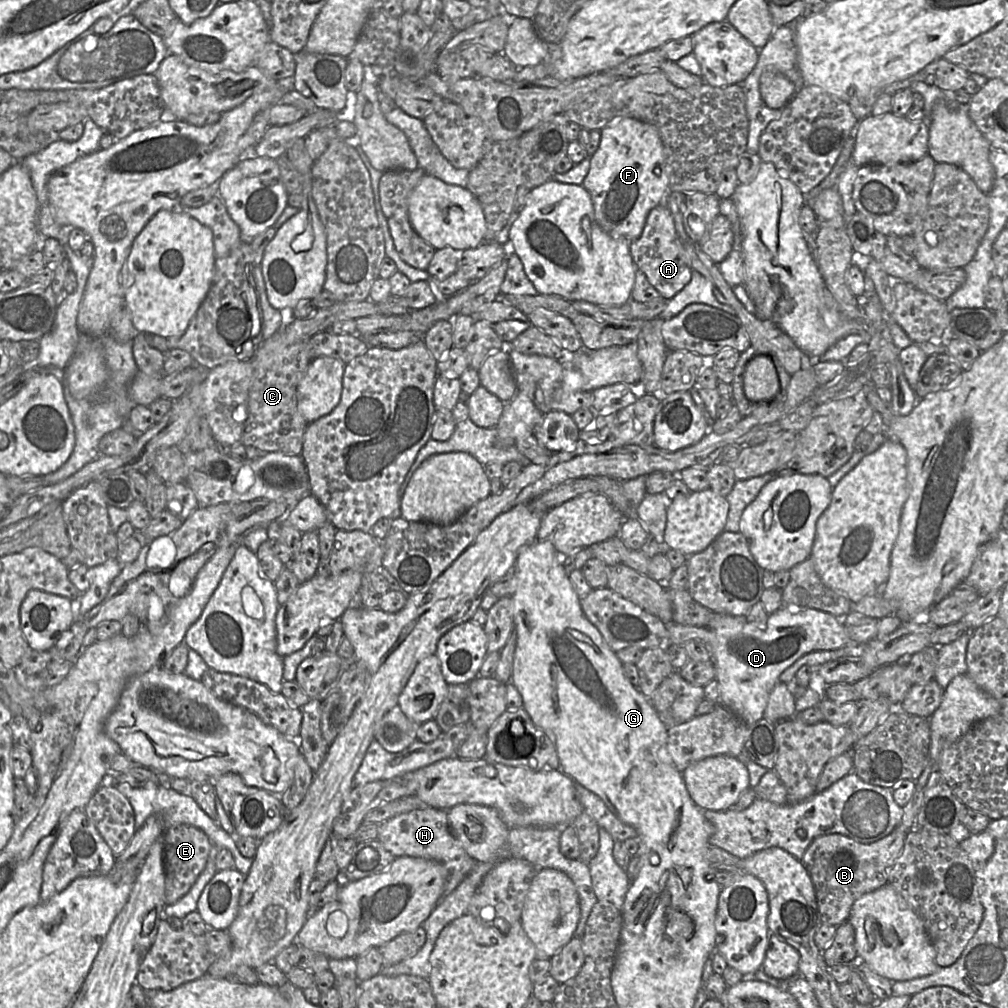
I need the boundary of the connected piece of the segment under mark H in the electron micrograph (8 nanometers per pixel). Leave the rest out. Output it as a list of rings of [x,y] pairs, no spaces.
[[[427,807],[426,809],[413,810],[390,818],[379,824],[377,840],[396,858],[410,856],[434,860],[442,863],[450,873],[454,870],[459,870],[463,874],[468,874],[475,864],[478,863],[467,854],[450,831],[447,810],[443,809]]]

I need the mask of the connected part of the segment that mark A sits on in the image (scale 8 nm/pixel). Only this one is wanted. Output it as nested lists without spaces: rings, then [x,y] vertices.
[[[665,203],[649,212],[642,234],[630,241],[630,253],[636,270],[646,275],[648,281],[665,300],[675,296],[691,280],[693,269],[689,257],[676,232],[673,216]]]

